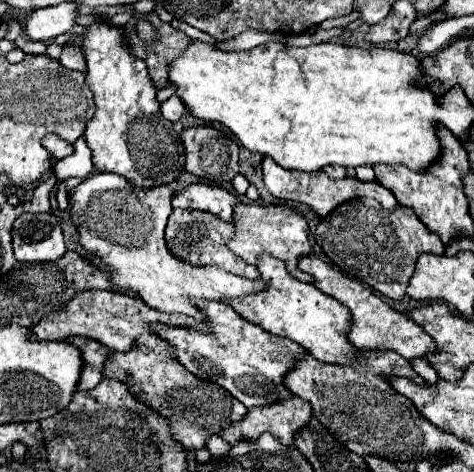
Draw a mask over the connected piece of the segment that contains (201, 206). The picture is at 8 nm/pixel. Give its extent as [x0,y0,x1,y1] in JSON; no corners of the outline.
[171,184,237,222]

